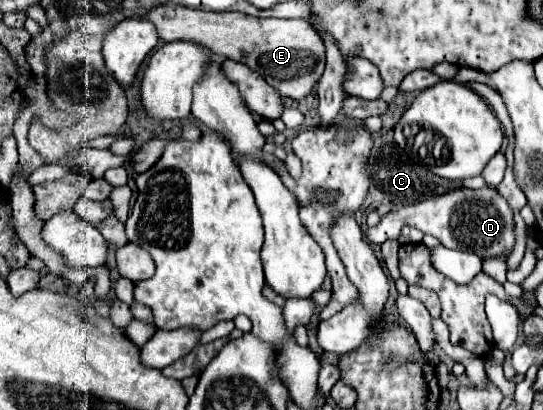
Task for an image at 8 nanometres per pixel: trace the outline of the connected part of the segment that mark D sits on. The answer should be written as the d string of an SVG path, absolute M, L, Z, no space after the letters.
M456 188L446 194L428 196L426 200L416 202L416 206L396 204L394 210L384 214L380 222L370 232L366 232L366 240L372 242L372 246L380 246L388 238L398 238L404 226L412 226L426 234L432 234L446 248L462 250L462 252L470 250L472 254L478 254L482 260L492 256L508 258L514 248L512 208L496 188L480 188L480 190Z

